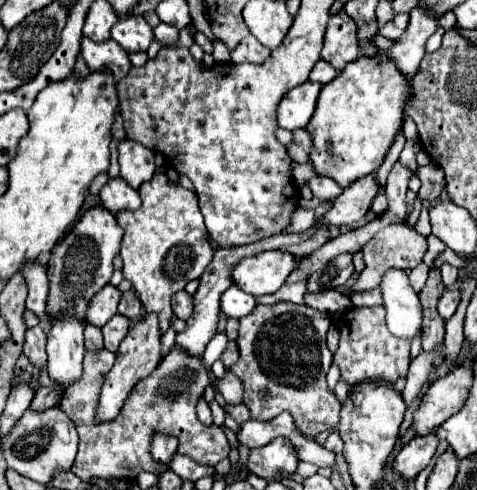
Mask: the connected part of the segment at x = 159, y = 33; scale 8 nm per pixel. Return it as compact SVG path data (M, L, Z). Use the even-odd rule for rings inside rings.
M160 23L160 25L154 29L154 35L156 35L156 39L158 39L164 47L178 43L178 29L172 27L172 25L168 25L168 23Z

